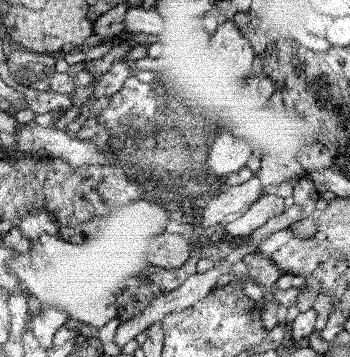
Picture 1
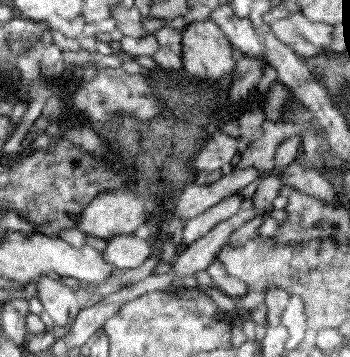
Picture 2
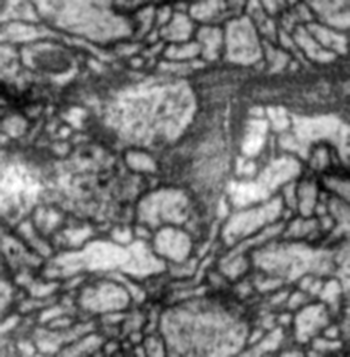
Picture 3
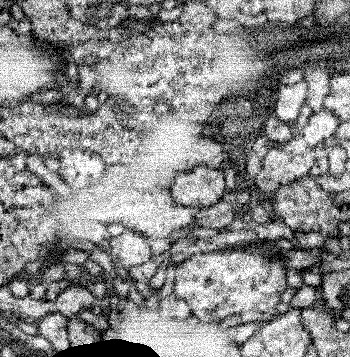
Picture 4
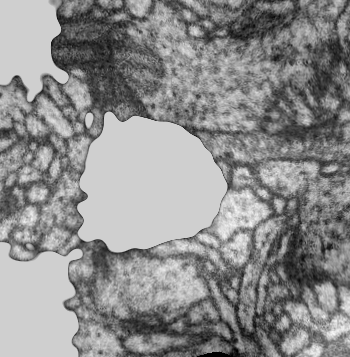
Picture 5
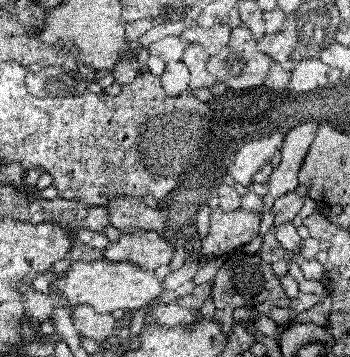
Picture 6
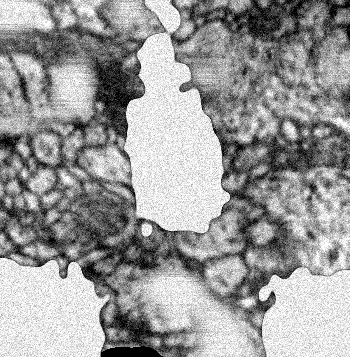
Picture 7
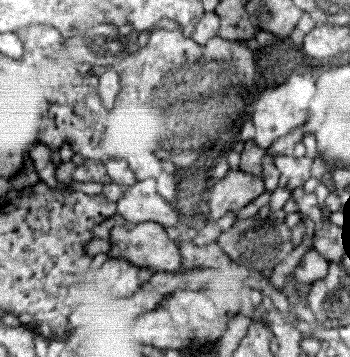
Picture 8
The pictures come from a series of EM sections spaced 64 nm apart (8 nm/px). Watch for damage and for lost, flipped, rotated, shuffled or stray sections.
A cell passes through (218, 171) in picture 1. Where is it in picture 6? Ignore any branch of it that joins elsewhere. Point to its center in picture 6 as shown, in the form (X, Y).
(252, 157)

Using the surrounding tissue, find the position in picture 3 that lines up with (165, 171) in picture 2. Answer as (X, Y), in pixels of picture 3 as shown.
(199, 163)

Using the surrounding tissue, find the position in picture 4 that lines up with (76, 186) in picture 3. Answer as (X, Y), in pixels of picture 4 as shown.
(106, 135)

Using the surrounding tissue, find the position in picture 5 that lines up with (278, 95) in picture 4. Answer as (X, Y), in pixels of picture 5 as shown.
(93, 89)

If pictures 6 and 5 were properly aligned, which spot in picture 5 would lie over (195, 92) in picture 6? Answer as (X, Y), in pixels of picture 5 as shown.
(114, 14)

